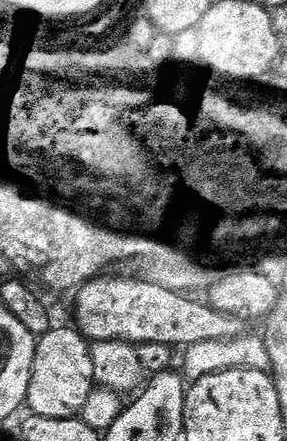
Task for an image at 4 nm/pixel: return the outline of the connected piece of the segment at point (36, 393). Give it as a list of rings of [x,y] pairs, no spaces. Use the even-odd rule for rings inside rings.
[[[50,327],[46,336],[37,340],[35,358],[31,366],[31,382],[27,408],[32,415],[50,420],[72,420],[80,417],[87,398],[95,387],[93,379],[93,350],[90,341],[86,340],[76,327]]]

